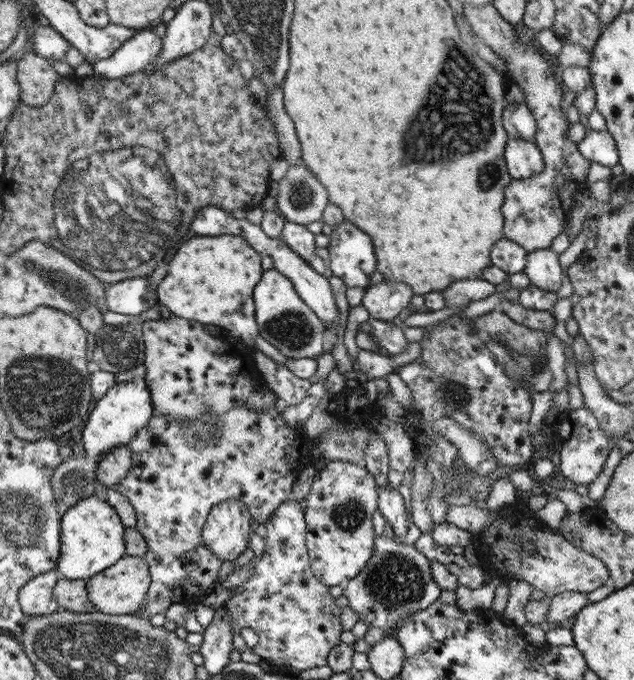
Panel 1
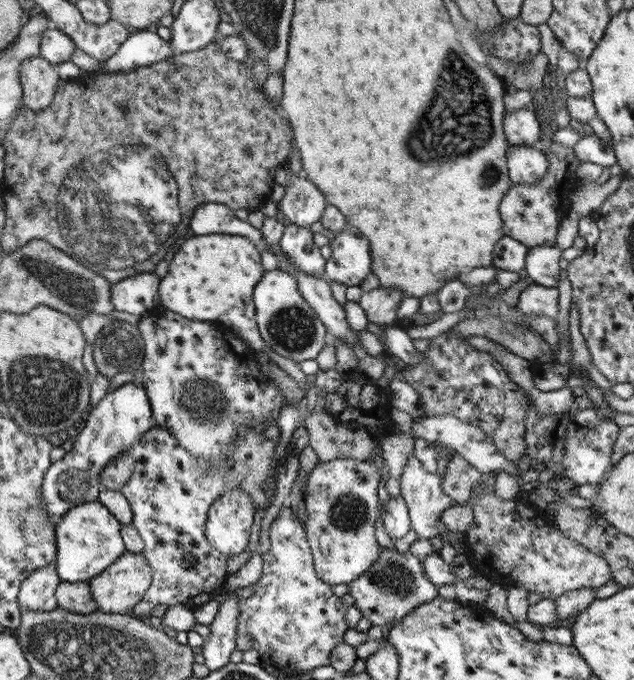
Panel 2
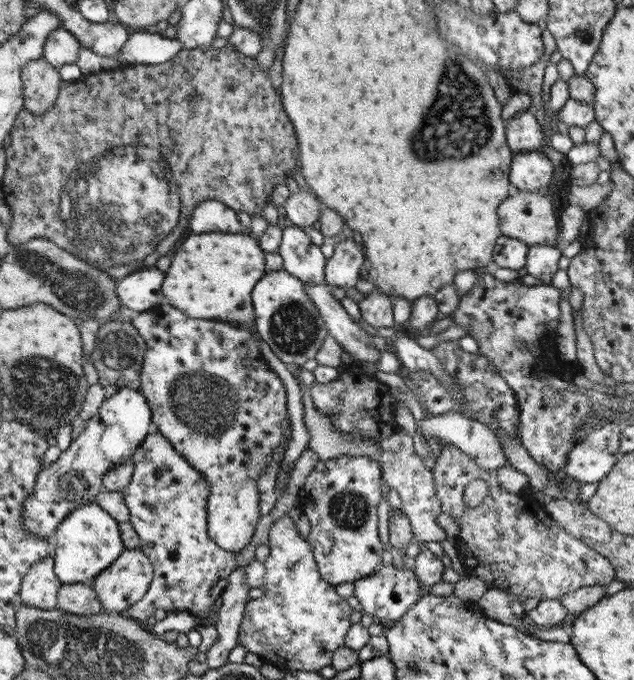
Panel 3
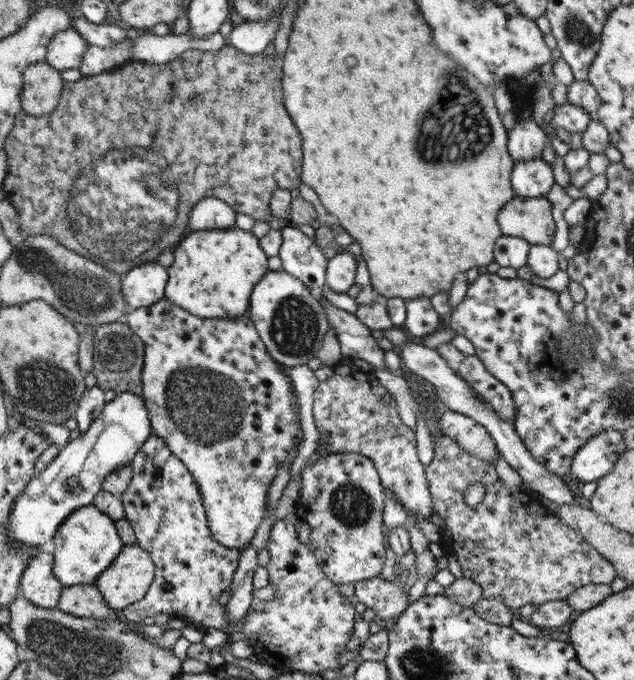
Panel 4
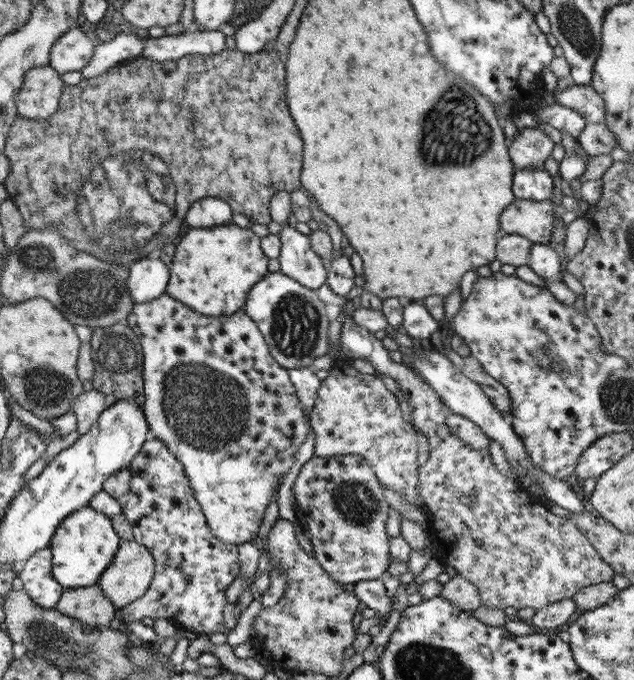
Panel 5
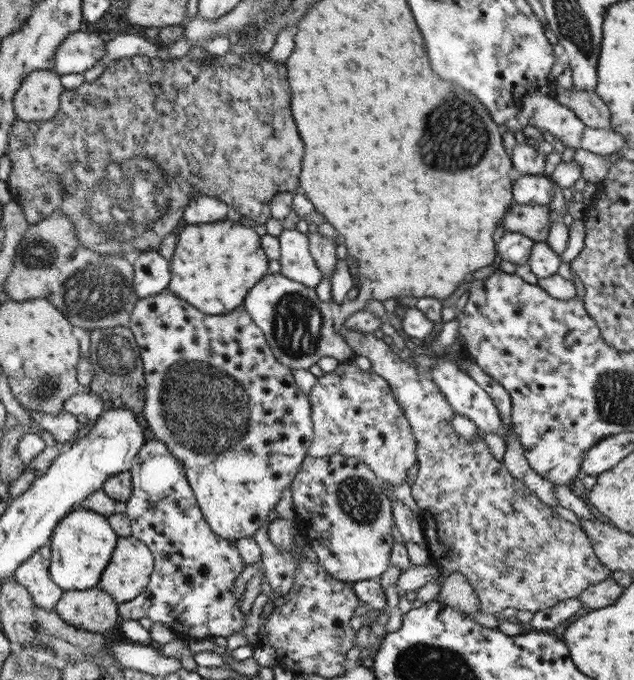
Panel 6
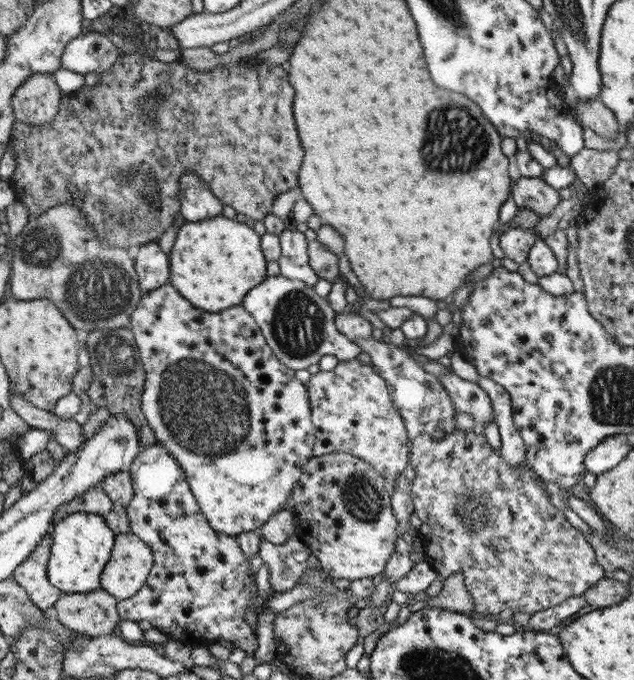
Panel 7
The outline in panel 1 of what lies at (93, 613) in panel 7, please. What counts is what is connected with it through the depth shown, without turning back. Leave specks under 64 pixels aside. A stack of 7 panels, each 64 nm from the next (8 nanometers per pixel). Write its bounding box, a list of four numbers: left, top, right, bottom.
[53,578,95,613]

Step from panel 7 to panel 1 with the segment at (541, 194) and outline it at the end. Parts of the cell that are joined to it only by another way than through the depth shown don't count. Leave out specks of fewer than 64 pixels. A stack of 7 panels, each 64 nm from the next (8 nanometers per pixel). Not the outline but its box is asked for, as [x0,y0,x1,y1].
[504,137,544,180]

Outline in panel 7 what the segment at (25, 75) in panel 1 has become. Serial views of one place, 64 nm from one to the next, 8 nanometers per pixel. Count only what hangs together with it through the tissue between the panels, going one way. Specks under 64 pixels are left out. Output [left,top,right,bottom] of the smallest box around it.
[12,73,62,125]

